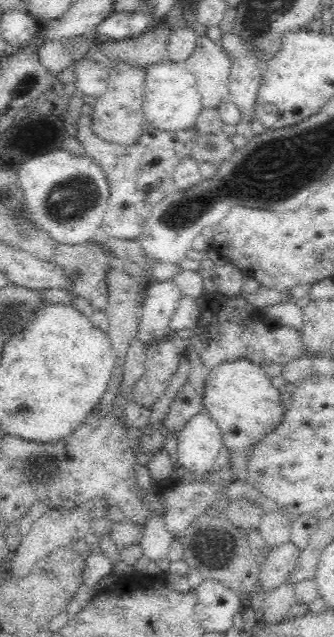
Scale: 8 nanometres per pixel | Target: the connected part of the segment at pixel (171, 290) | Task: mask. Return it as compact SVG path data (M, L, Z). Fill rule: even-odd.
M172 280L146 281L143 288L136 336L142 343L149 345L172 336L168 324L183 294Z

